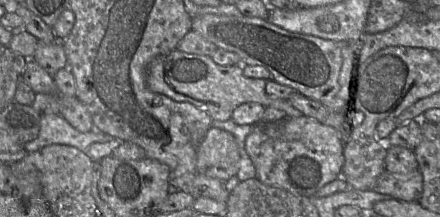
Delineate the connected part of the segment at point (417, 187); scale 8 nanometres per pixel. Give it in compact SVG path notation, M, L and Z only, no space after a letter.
M419 169L407 176L396 176L384 171L377 179L373 190L396 200L419 201L423 192L423 177Z

